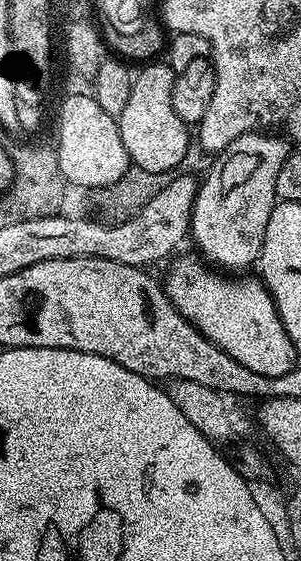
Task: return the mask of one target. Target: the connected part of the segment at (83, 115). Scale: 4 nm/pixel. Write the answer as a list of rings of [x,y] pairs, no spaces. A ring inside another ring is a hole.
[[[94,96],[91,98],[71,98],[64,107],[62,165],[63,170],[66,170],[68,183],[72,187],[84,186],[85,189],[92,190],[92,192],[98,192],[104,186],[111,186],[117,180],[121,180],[121,176],[125,176],[125,172],[129,168],[125,144],[121,144],[119,123],[113,116],[109,116],[109,112],[102,110],[101,104],[97,104]]]

